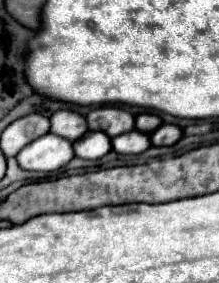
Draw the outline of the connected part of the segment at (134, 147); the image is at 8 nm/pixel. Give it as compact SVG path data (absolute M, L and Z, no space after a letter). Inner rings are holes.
M137 129L123 133L121 137L113 137L113 151L123 153L123 155L139 155L151 147L149 135L141 133Z

